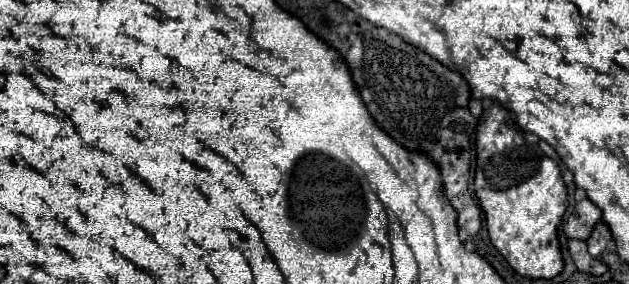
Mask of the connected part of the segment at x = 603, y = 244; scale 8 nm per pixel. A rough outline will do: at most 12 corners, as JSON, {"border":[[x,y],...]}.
{"border":[[604,222],[586,240],[590,256],[598,258],[610,246],[612,234]]}

